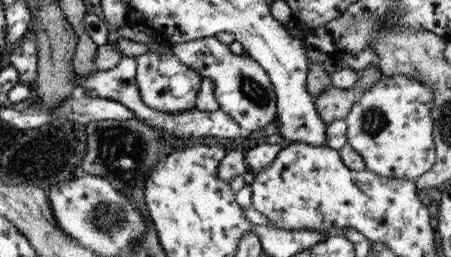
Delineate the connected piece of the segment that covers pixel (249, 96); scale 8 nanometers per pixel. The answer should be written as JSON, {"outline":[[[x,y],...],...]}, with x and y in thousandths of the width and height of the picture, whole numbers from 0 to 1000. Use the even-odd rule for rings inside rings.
{"outline":[[[477,140],[386,167],[377,179],[377,206],[410,257],[441,280],[448,304],[468,311],[486,428],[512,451],[541,521],[599,510],[605,463],[612,463],[612,370],[592,284],[565,230],[557,230],[552,214],[514,214]]]}

